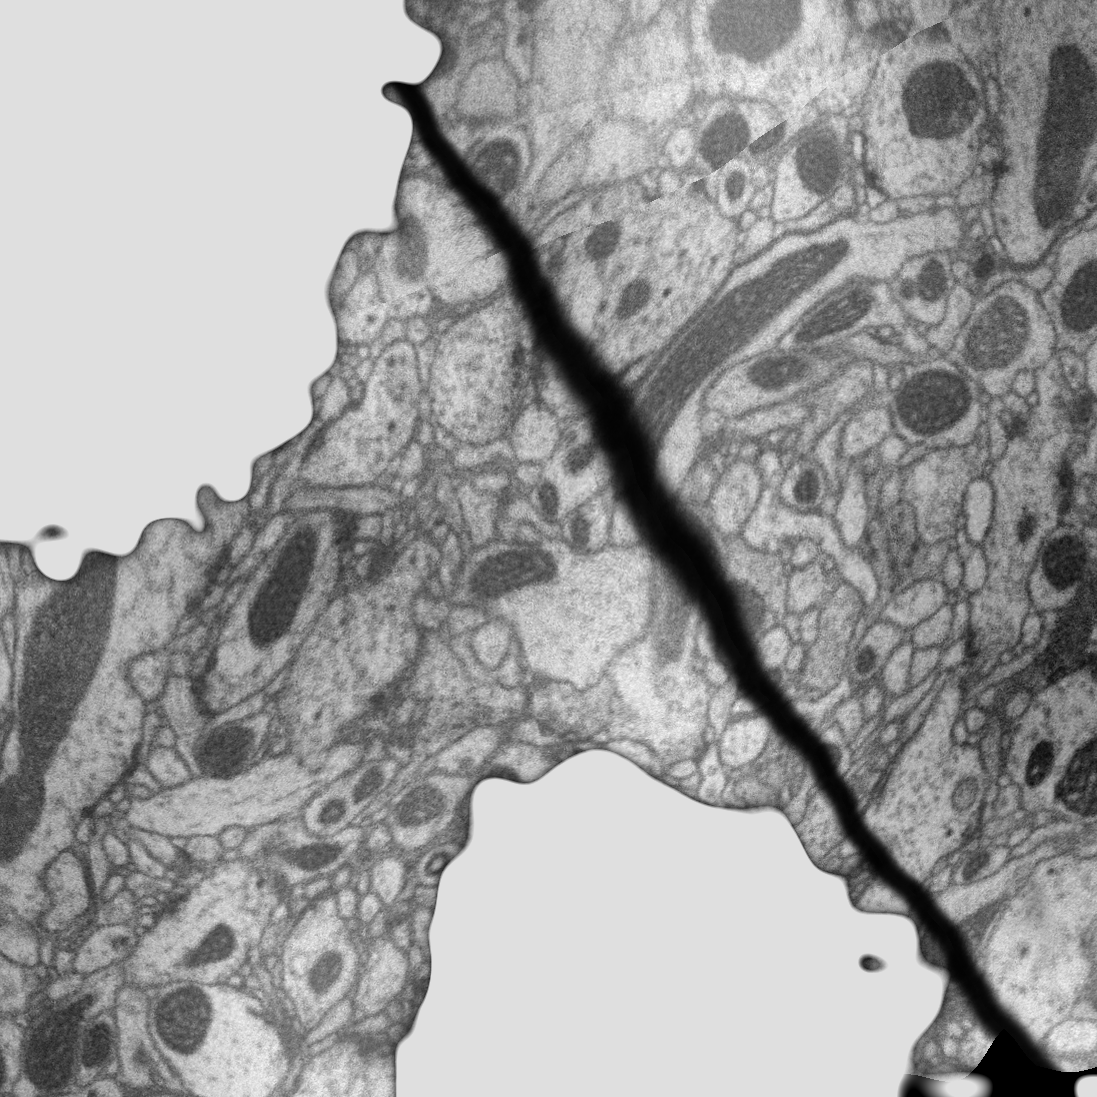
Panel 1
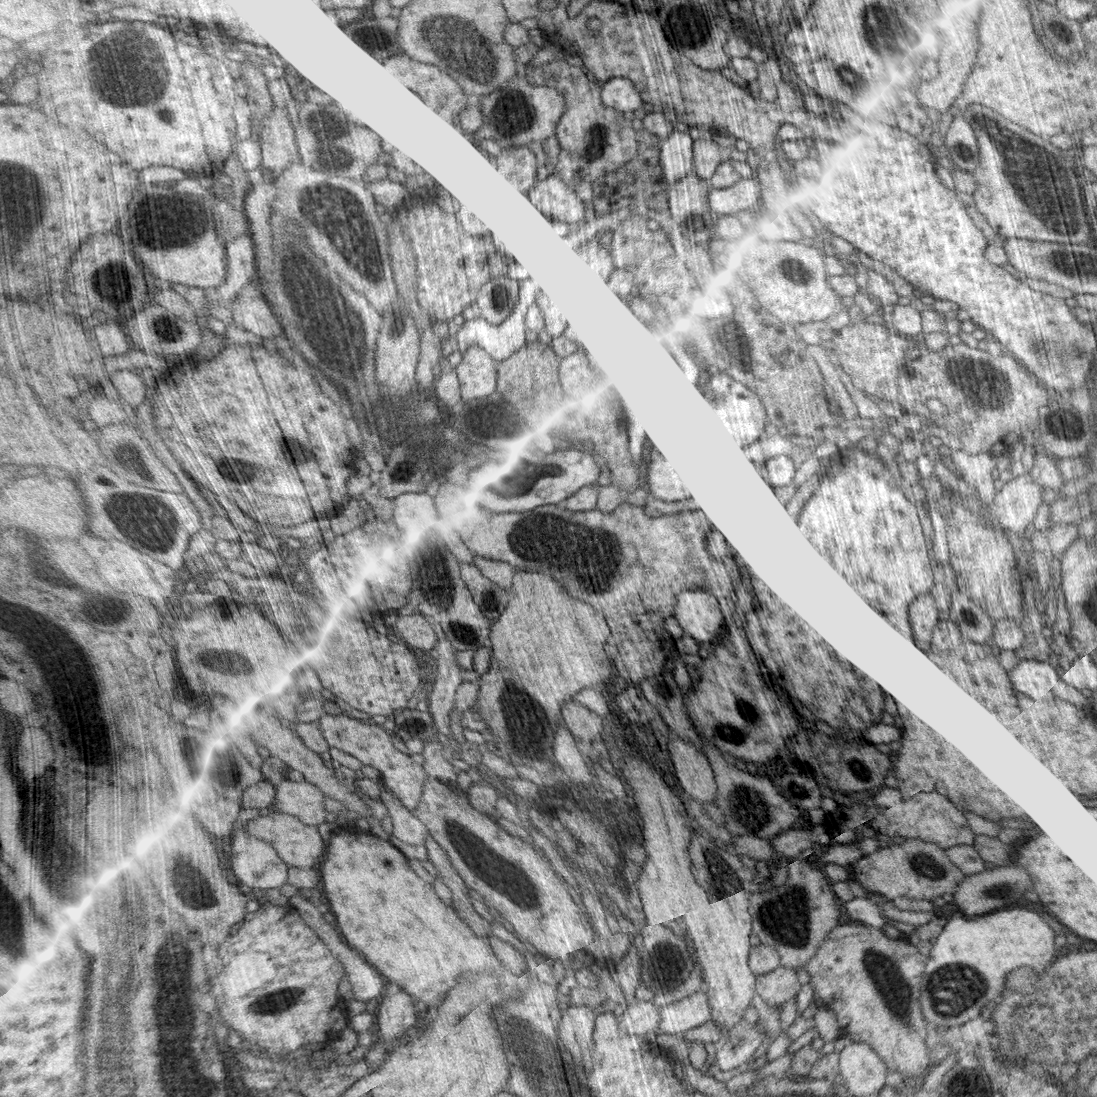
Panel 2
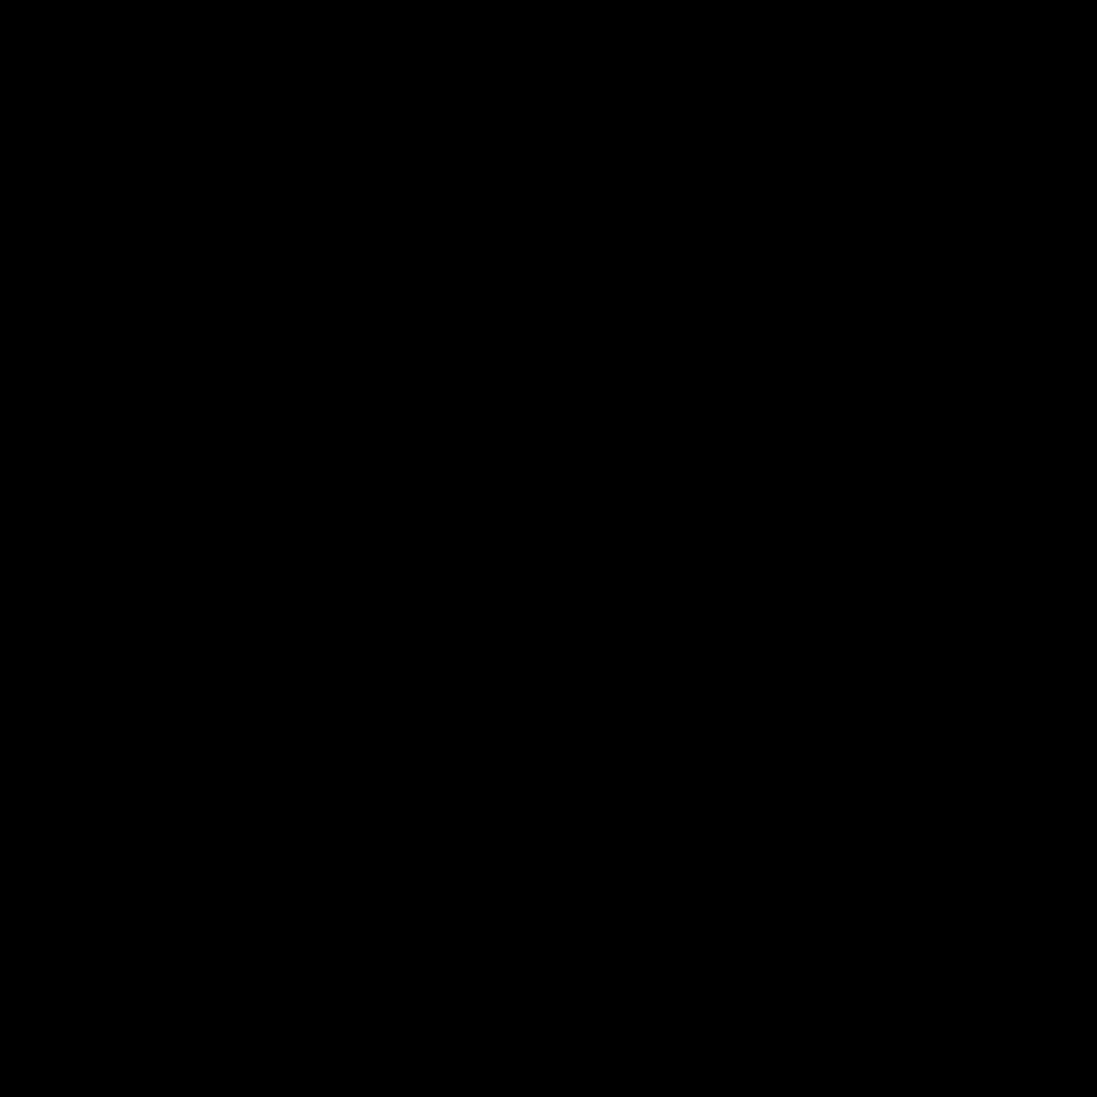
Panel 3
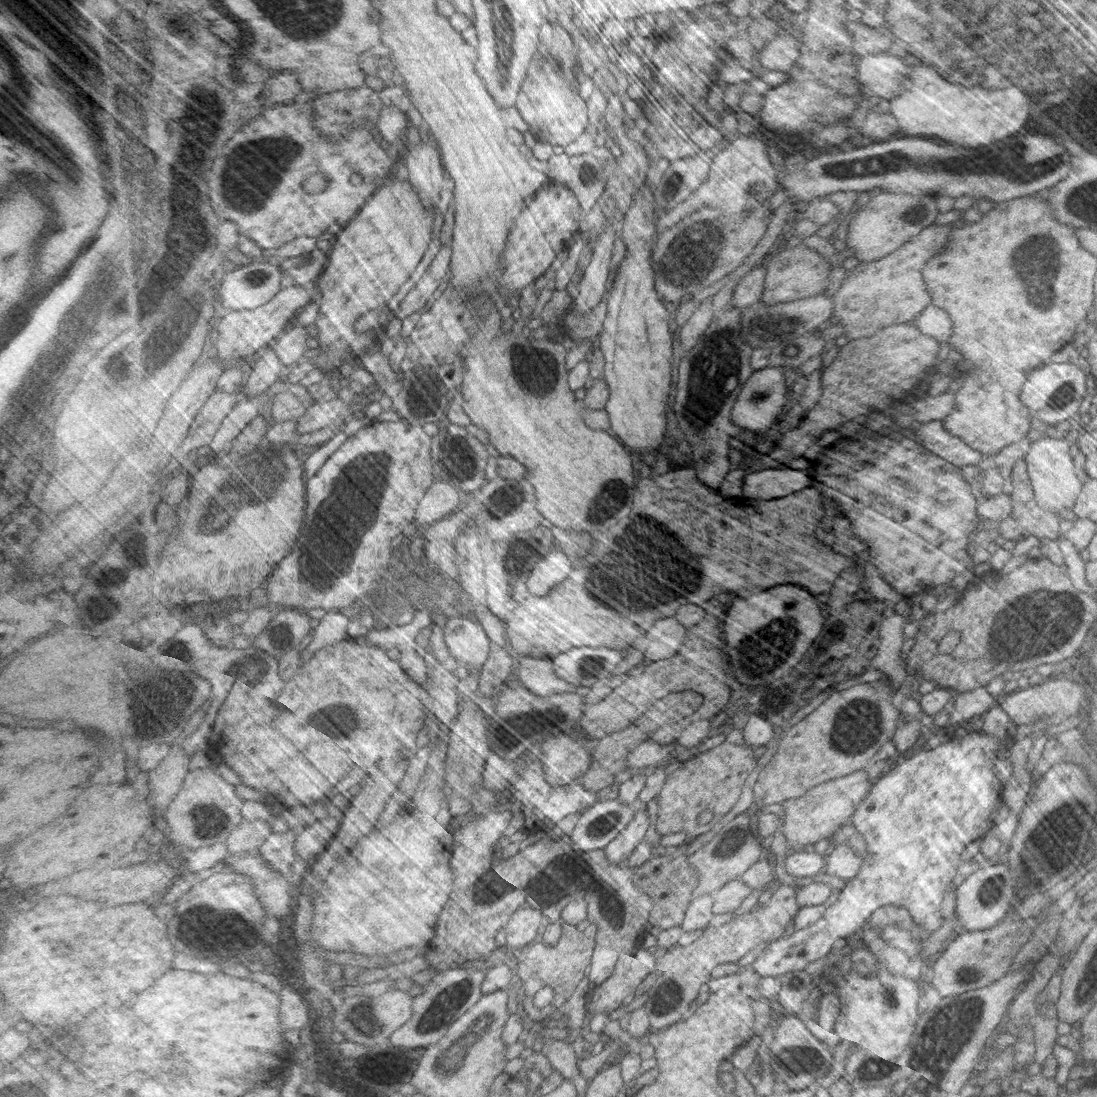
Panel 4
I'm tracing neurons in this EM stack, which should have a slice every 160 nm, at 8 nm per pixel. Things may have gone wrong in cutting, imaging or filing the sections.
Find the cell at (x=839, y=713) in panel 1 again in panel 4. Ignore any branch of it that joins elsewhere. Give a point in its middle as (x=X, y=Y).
(x=816, y=815)

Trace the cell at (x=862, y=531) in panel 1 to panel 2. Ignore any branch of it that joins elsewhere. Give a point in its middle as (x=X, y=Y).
(x=549, y=195)

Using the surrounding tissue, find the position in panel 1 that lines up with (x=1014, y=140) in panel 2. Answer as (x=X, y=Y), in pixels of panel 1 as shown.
(x=982, y=922)

